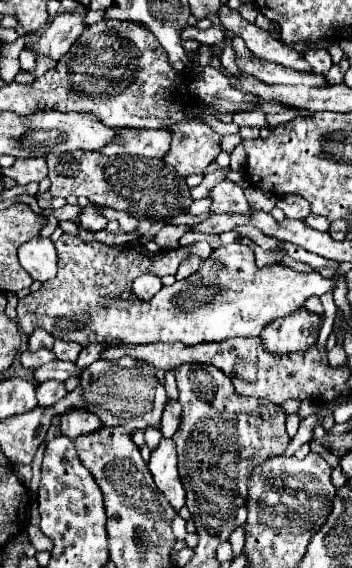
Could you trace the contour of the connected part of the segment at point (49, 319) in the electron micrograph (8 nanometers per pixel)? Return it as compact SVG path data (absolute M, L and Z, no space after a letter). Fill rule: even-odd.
M67 232L55 242L57 248L57 276L43 282L37 292L27 294L17 304L17 320L21 332L27 336L43 328L55 340L79 342L87 346L91 342L103 344L151 344L151 342L183 342L183 344L203 344L203 342L221 342L235 336L259 336L263 326L277 318L285 318L303 306L303 302L311 296L323 296L325 292L333 292L335 280L325 278L319 272L297 272L293 268L281 264L269 264L265 268L257 268L253 260L253 252L243 244L227 244L213 252L213 256L205 262L205 266L187 280L175 282L173 286L163 286L153 300L141 302L131 294L131 282L141 274L167 276L175 274L177 266L189 258L187 252L179 250L157 250L149 252L141 244L131 246L107 246L97 240L85 242L79 236L71 236ZM221 260L225 264L223 270L213 270L211 262Z

